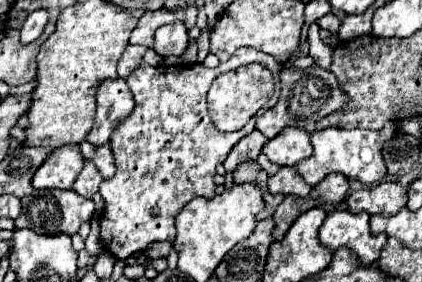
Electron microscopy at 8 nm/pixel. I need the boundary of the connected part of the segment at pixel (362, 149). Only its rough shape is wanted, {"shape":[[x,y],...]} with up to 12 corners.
{"shape":[[327,127],[295,167],[311,187],[329,173],[363,185],[385,175],[383,143],[395,133]]}

